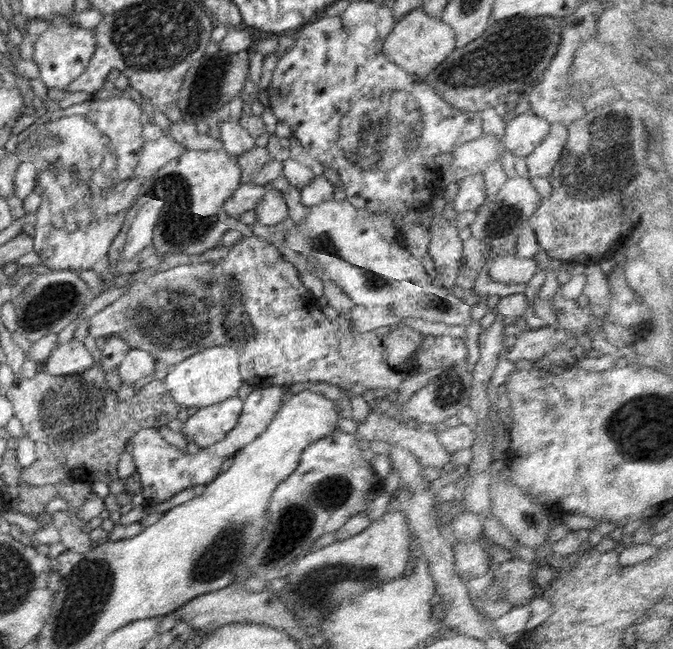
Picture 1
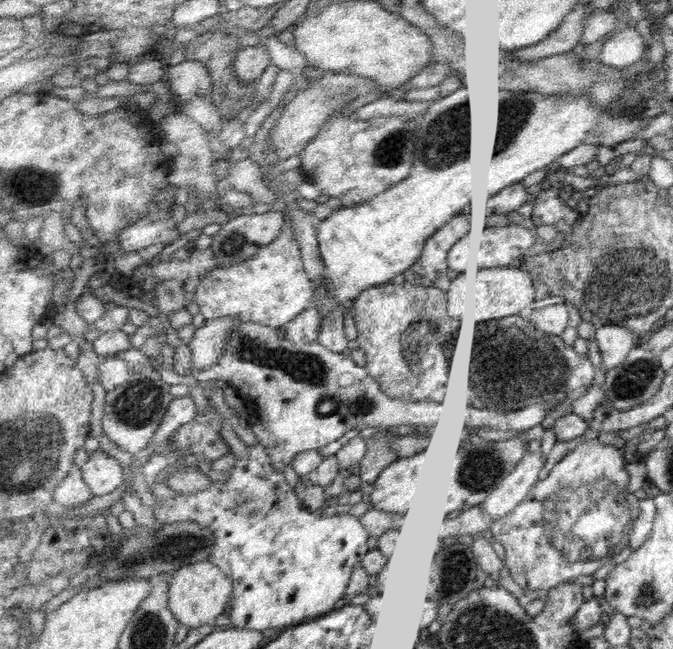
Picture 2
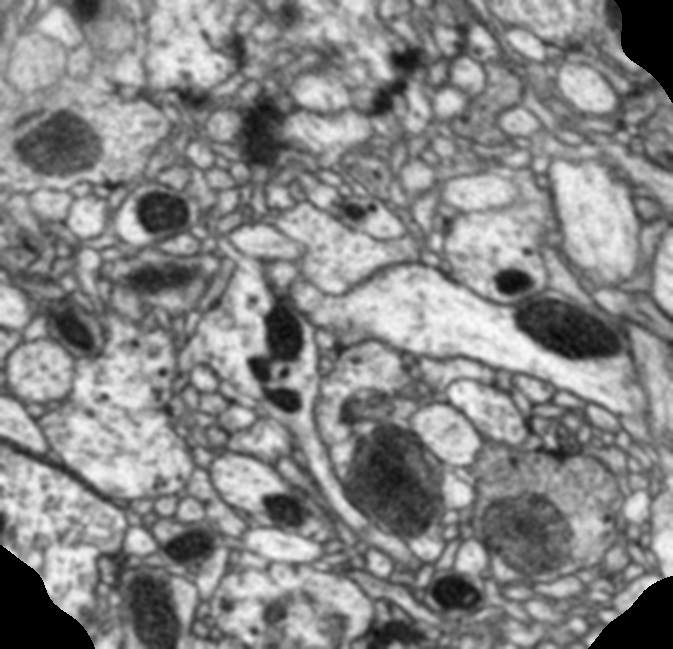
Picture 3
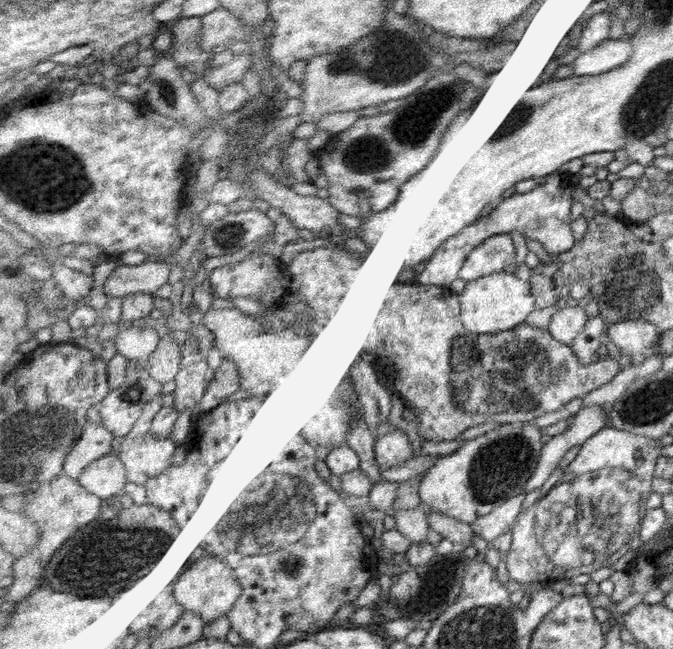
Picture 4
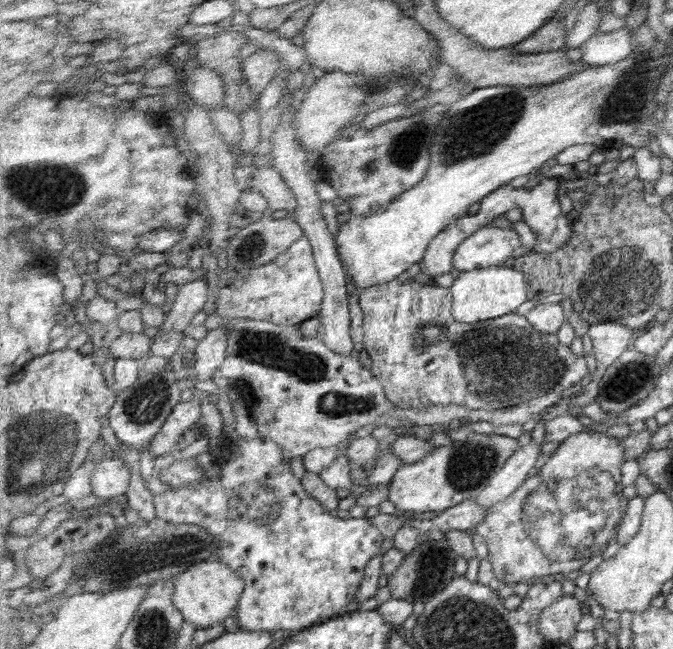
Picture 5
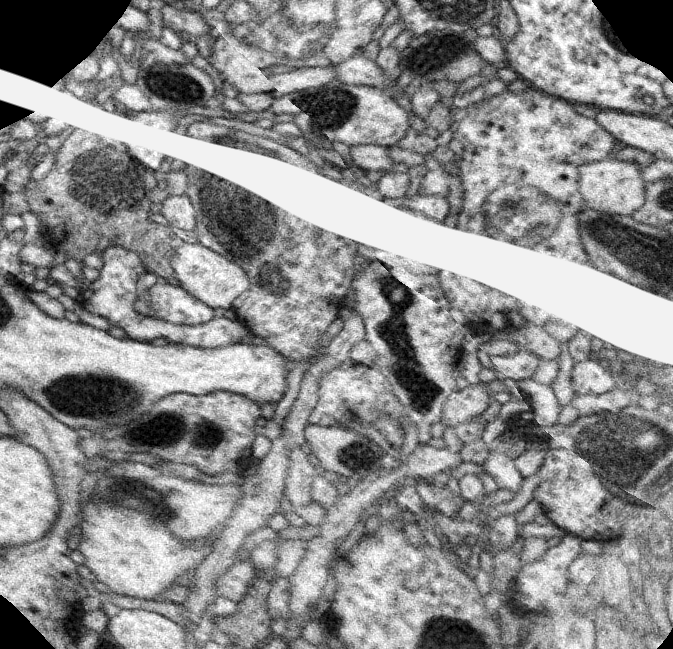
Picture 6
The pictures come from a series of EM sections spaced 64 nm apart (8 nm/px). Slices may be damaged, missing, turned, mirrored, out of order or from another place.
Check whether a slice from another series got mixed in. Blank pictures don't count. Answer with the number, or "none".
none

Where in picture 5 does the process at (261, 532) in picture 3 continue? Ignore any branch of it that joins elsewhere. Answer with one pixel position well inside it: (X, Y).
(516, 473)

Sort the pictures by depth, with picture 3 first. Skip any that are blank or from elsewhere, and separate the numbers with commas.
3, 2, 5, 6, 1, 4

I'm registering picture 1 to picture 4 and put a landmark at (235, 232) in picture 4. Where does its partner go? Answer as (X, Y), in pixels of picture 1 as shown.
(446, 396)

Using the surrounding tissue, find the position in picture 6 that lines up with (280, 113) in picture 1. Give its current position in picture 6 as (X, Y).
(467, 129)

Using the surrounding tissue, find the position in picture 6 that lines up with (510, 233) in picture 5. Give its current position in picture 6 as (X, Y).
(151, 299)

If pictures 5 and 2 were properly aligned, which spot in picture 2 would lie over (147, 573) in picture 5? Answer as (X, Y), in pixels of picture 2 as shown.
(141, 572)

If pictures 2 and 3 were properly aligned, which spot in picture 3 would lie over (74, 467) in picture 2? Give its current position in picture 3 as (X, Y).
(76, 193)

